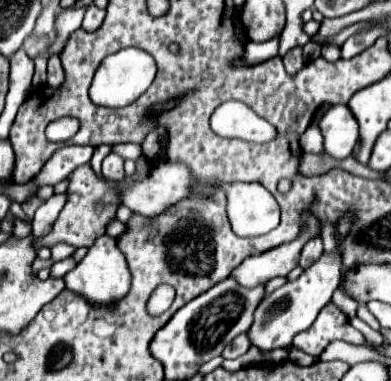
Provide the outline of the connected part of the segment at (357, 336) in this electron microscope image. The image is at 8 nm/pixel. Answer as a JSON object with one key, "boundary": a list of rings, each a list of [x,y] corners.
{"boundary":[[[327,304],[321,312],[319,318],[311,324],[309,330],[303,330],[303,334],[293,338],[293,346],[319,358],[319,354],[325,350],[327,344],[331,344],[333,340],[343,340],[349,344],[363,344],[365,338],[361,332],[357,332],[347,316],[335,306],[335,304]]]}

